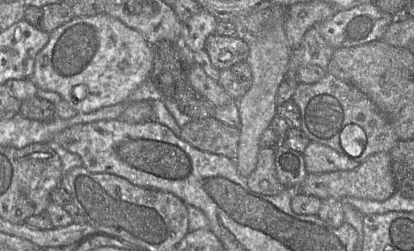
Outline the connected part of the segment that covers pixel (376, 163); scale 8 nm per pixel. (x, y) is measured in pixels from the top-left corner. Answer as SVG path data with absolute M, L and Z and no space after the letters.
M378 152L367 157L353 170L334 171L320 174L307 174L298 190L313 195L320 200L334 197L356 197L375 201L384 201L395 193L389 152Z

